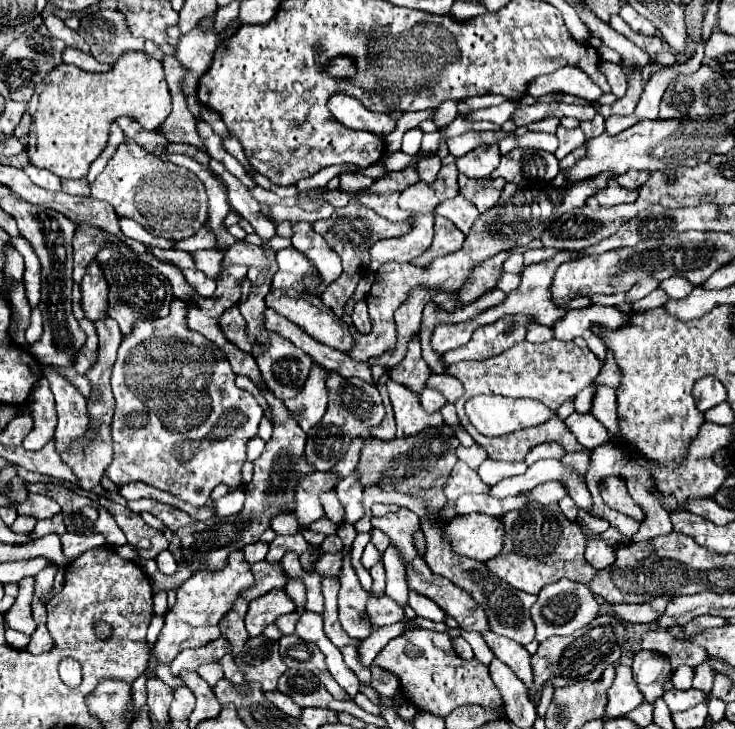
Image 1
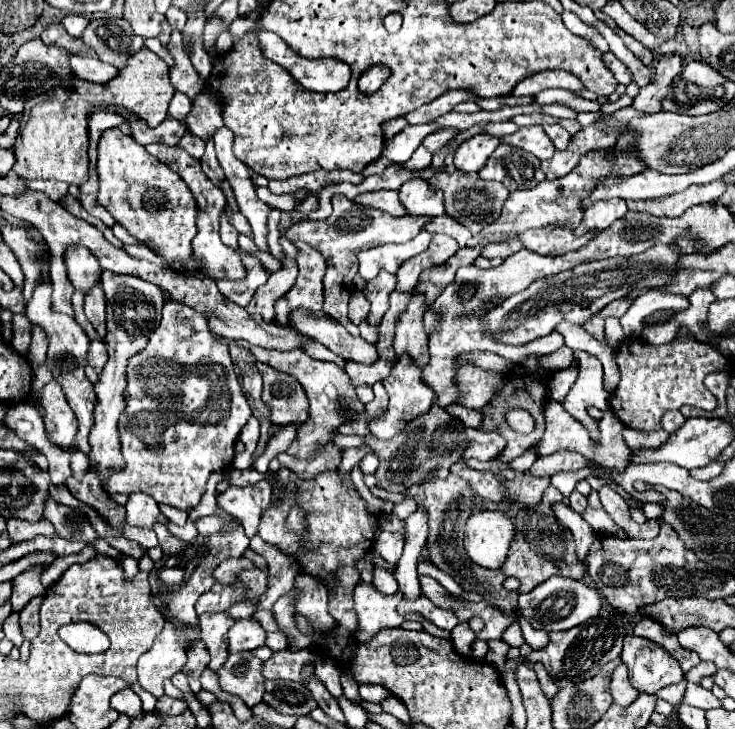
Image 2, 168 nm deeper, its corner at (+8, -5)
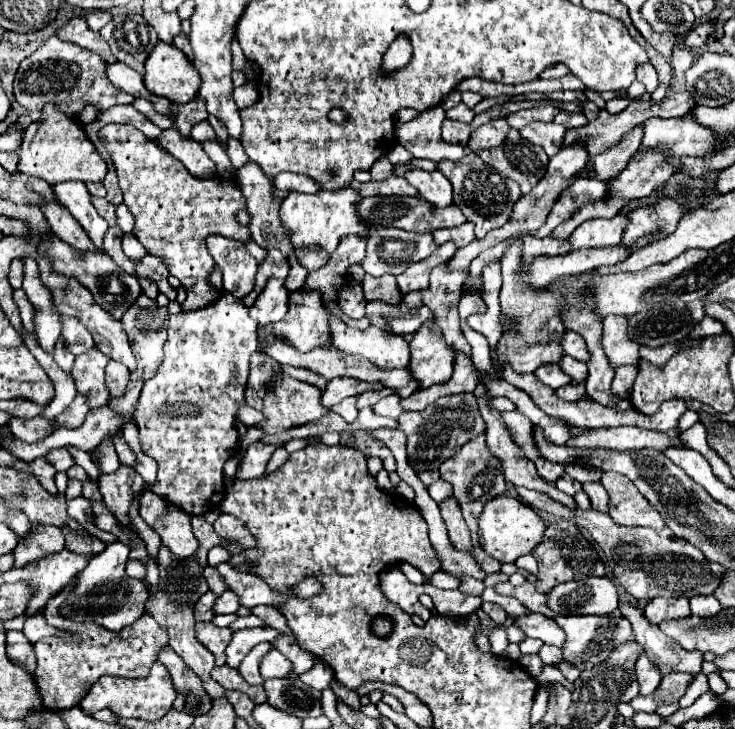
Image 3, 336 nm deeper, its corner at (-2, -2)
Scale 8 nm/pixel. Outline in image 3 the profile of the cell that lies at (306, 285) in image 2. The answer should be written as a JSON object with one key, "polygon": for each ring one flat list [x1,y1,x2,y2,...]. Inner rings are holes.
{"polygon":[[296,290,288,300,288,314,284,320,258,328,260,340,266,336,282,336,290,340,300,352,330,344,328,308,318,290]]}

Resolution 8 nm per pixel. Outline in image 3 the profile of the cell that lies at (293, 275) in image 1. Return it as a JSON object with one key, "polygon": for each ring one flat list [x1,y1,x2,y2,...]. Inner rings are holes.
{"polygon":[[270,278,266,288,260,292,254,306,250,308,250,316,254,316,260,322,260,326,278,322,286,316,290,290,286,288,284,282,286,280,282,278]]}

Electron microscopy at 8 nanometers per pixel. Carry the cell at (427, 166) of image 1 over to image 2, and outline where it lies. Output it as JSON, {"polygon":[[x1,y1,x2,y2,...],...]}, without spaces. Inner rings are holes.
{"polygon":[[440,171,430,179,430,185,444,191,446,215,450,215,452,219,458,219,472,233,480,233,488,223,492,223,500,217,502,205,508,199,508,193,510,193,502,183,484,181,484,179,480,179,478,173,476,175,464,175,462,171,454,171,454,173]]}

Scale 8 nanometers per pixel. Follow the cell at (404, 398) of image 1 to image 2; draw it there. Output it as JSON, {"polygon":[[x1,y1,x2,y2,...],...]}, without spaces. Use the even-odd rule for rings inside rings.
{"polygon":[[402,355,402,357,396,361,396,365,394,365,390,377,384,379,384,387,386,387,388,397,390,397,388,407,386,407,386,411,384,411,382,417,372,419,372,421,368,423,368,431,370,431,374,437,382,439,382,441,384,441,384,439,392,439,392,435,400,433,400,431,406,427,408,421,416,419,416,417,422,415,422,413,426,413,426,411,430,409,430,405,432,405,432,399,434,399,432,389,422,381,422,369,410,359,410,355]]}

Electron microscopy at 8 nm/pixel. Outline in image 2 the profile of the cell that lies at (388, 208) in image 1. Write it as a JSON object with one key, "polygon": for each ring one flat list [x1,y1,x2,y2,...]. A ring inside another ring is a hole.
{"polygon":[[382,189,382,191,370,191,370,193,362,193,354,199,354,203,360,203,364,207,378,207,382,211,388,211,394,217,406,215,404,205,398,199,398,191,392,189]]}

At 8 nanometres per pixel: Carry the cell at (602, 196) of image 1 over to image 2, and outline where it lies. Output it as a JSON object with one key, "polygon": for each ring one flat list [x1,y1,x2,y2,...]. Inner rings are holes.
{"polygon":[[610,199,610,201,598,201,590,209,584,211,582,223,574,229,574,235,580,237,584,233,602,233,606,231,614,221,622,219,626,215,626,201,624,199]]}

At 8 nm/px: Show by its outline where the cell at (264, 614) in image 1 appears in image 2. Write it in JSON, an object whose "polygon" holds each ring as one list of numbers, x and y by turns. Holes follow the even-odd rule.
{"polygon":[[254,619,236,621,228,629,228,653,242,653,262,647,266,643,266,633]]}

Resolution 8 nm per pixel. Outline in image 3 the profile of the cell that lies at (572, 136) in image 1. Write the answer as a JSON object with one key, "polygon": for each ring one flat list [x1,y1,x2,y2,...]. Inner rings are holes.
{"polygon":[[560,112,556,118,554,118,558,124,562,124,564,128,572,130,572,128,580,128,584,124,588,124,586,116,584,114,566,114,566,112]]}

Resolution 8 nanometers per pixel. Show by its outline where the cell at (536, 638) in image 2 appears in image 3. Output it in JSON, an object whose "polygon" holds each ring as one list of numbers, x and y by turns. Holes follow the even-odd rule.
{"polygon":[[544,644,544,646,540,648,538,656,542,658,542,662,544,662,544,664,552,664,552,666,554,666,558,660,562,660,562,650,560,650,560,648,554,648,554,646]]}

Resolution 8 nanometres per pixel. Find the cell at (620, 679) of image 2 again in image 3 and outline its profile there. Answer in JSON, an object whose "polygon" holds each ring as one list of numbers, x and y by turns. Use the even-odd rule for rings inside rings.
{"polygon":[[642,654,636,660,636,680,638,680,638,686,640,686,640,696,652,694,662,680,662,676,658,676,658,670,654,668,654,664,650,664,646,654]]}

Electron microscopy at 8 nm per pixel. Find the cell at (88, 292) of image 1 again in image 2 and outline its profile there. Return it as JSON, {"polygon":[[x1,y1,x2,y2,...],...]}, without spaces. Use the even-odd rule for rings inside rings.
{"polygon":[[68,247,64,253,64,265,68,271,68,279,80,291,88,291,100,283,100,263,86,247]]}

